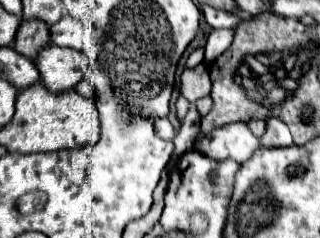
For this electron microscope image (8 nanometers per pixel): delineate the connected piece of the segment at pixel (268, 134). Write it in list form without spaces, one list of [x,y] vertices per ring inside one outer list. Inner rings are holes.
[[[270,116],[270,120],[266,120],[266,132],[260,138],[260,142],[262,146],[290,146],[292,136],[282,120],[278,120],[276,116]]]

